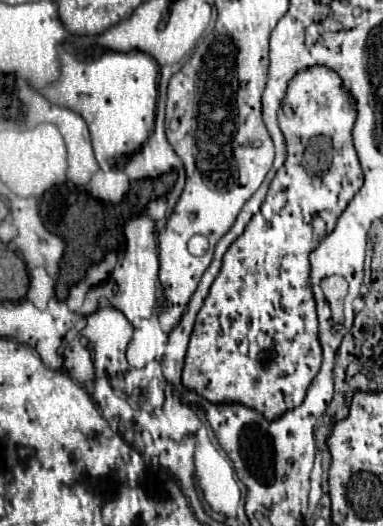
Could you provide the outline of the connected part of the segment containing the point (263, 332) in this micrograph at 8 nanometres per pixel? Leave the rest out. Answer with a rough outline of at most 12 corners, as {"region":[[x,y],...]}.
{"region":[[335,70],[291,78],[287,160],[225,252],[183,384],[273,420],[319,372],[311,224],[363,186]]}

